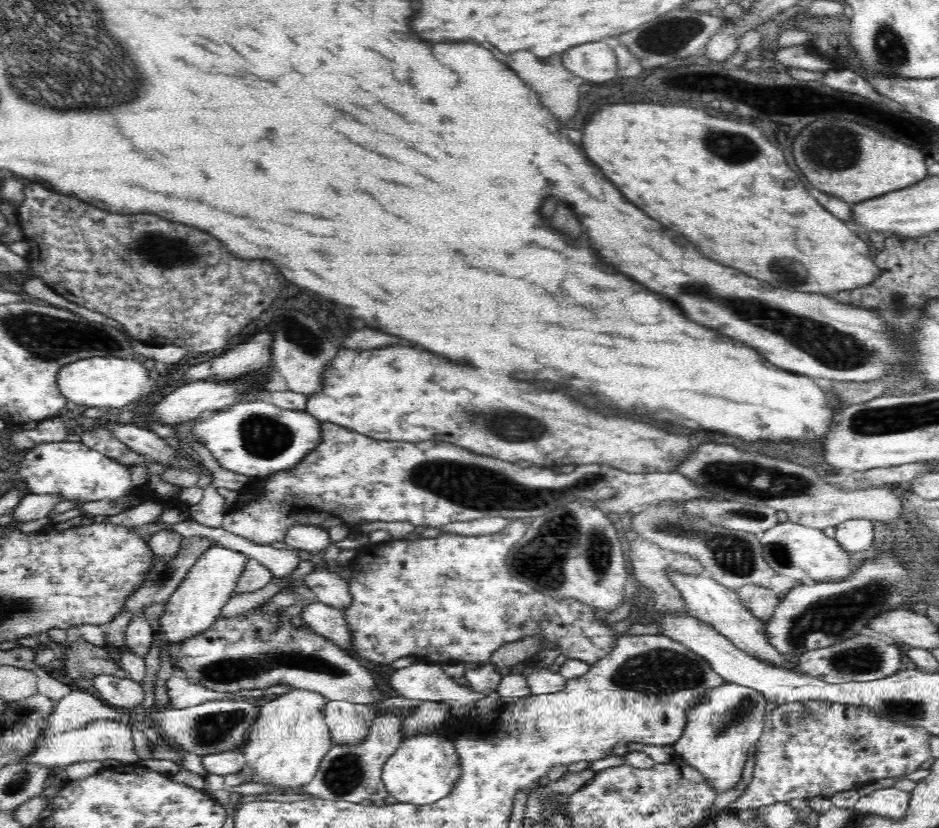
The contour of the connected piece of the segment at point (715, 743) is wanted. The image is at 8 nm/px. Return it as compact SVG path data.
M726 681L723 686L709 691L706 701L689 710L686 728L682 736L672 744L672 748L686 763L686 766L695 768L705 781L709 782L709 786L717 794L724 794L740 784L742 770L748 760L748 750L755 746L765 730L766 704L766 699L758 691Z

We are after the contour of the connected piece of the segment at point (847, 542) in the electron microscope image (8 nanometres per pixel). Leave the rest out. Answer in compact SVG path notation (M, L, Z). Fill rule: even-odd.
M864 518L847 520L836 525L835 539L848 553L872 549L874 526Z

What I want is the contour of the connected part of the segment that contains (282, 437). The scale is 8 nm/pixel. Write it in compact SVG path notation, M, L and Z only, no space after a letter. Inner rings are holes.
M262 400L237 402L220 412L202 414L188 422L190 432L210 450L222 468L244 474L251 480L292 470L296 464L322 442L322 431L315 416L308 411L280 409Z

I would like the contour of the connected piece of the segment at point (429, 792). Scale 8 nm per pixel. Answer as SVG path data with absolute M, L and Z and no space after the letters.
M423 732L404 738L394 754L386 760L381 777L388 794L394 796L398 803L430 805L454 790L460 774L460 757L454 742L446 740L445 736Z

